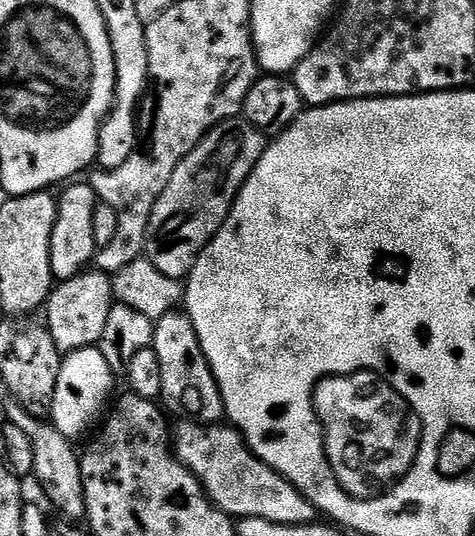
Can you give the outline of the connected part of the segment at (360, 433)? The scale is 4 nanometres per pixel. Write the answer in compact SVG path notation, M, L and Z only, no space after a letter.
M375 371L329 375L317 383L312 406L324 429L328 460L346 493L356 499L372 499L406 482L406 473L418 457L422 421L387 378Z

